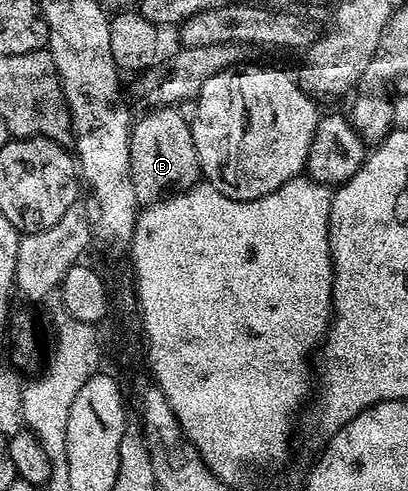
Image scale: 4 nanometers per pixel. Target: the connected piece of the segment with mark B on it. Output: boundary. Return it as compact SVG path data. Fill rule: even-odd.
M155 107L147 112L151 113L145 114L140 121L138 118L131 127L131 178L136 202L143 207L153 205L157 201L166 201L176 193L194 189L201 181L191 127L185 123L185 119L181 119L178 108Z

